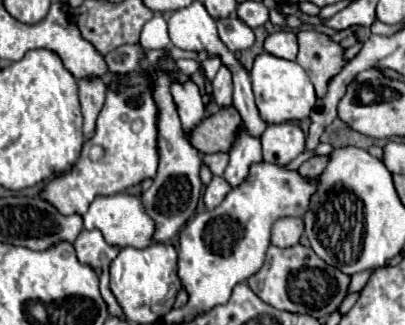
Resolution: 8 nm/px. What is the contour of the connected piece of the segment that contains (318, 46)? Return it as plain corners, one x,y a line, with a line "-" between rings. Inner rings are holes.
300,30
298,44
300,44
300,52
296,62
310,76
316,88
316,96
322,98
326,94
330,78
334,78
346,66
346,60
342,56
344,50
340,48
340,44
332,42
328,36
316,30
310,32

